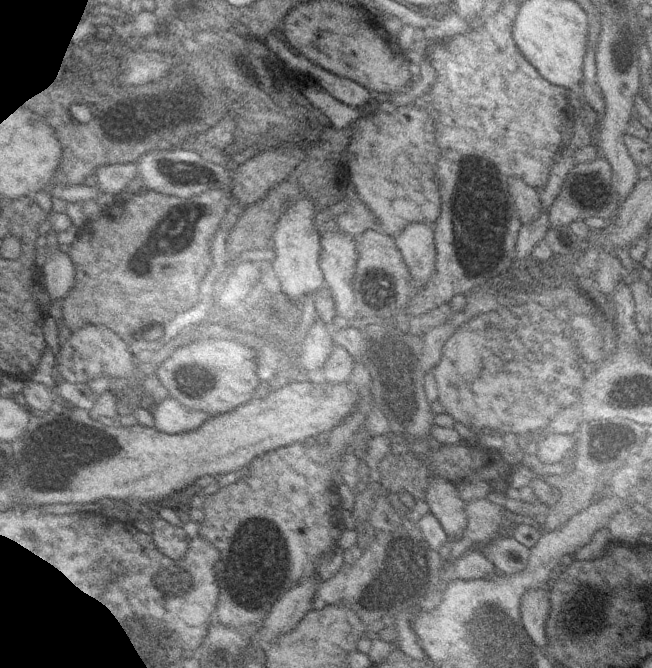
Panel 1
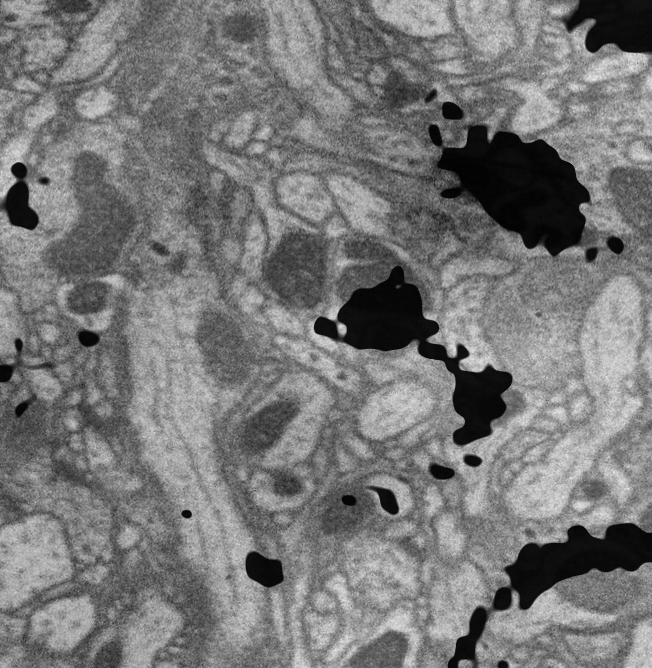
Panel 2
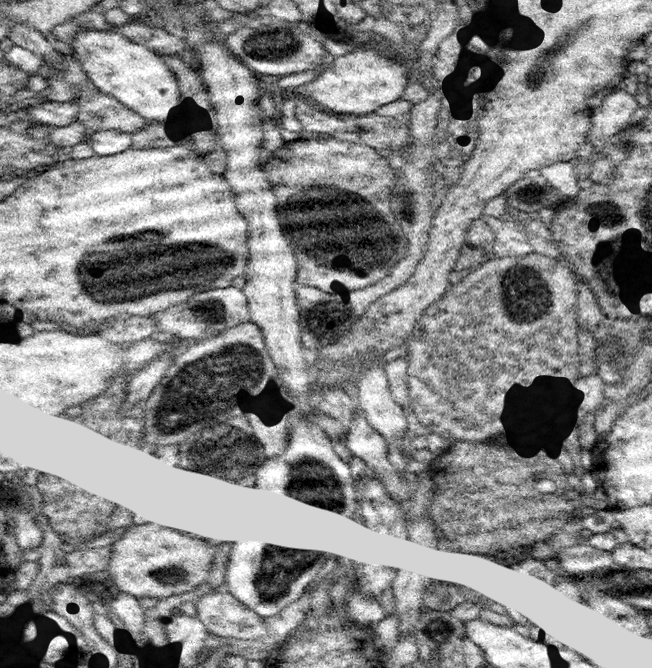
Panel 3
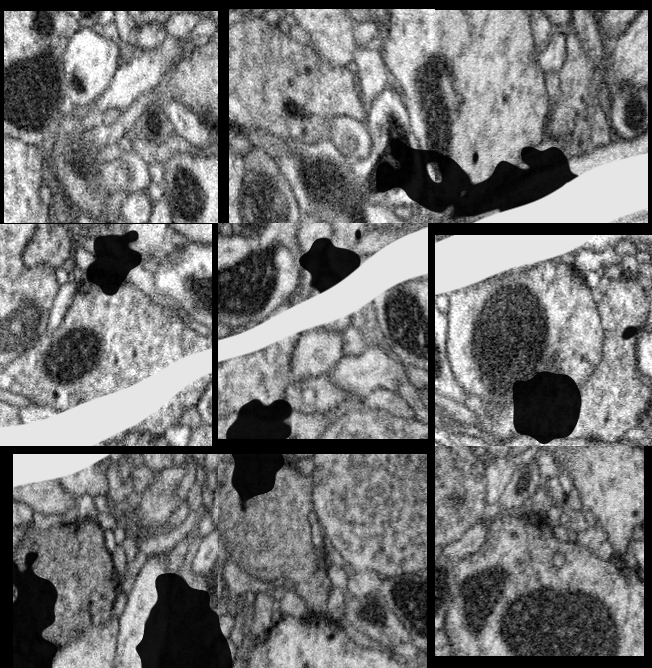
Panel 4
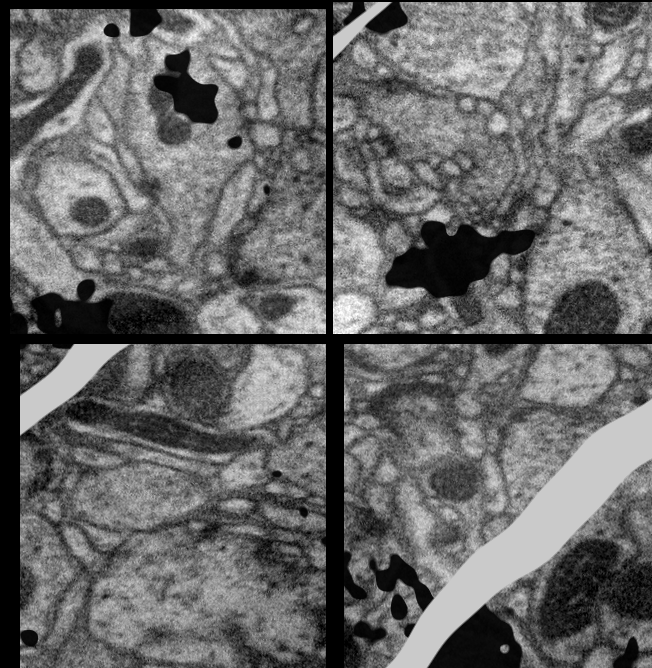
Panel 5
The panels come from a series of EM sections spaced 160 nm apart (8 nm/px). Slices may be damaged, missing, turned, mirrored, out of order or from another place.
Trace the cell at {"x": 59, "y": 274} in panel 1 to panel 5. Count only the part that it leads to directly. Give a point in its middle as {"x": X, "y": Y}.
{"x": 231, "y": 208}

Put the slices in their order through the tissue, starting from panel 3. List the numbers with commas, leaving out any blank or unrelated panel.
3, 4, 5, 1, 2

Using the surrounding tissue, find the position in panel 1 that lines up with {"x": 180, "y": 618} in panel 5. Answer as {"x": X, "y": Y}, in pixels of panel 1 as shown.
{"x": 232, "y": 116}

